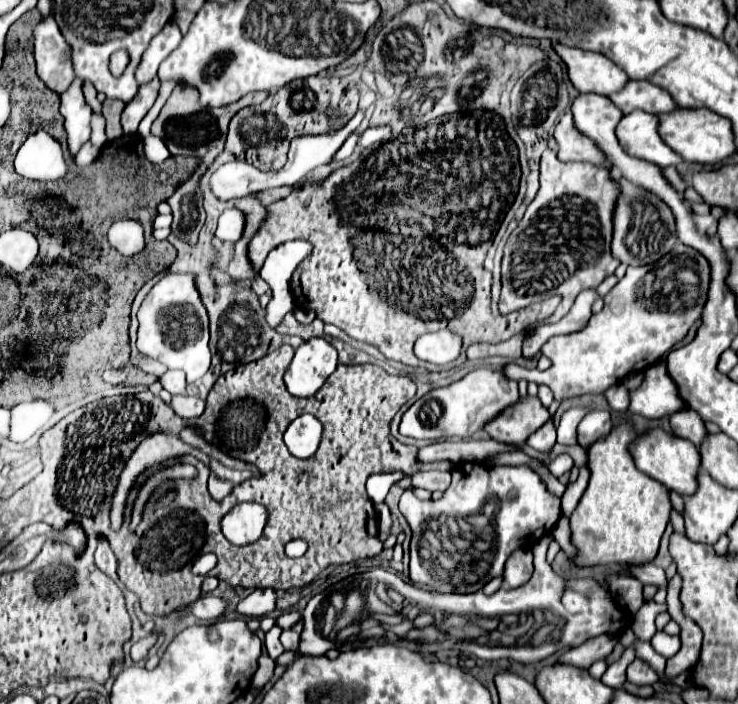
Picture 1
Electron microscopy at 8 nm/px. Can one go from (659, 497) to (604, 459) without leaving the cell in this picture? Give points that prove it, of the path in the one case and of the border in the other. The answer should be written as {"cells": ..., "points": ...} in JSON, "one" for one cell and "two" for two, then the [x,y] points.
{"cells":"one","points":[[642,480],[604,465]]}

